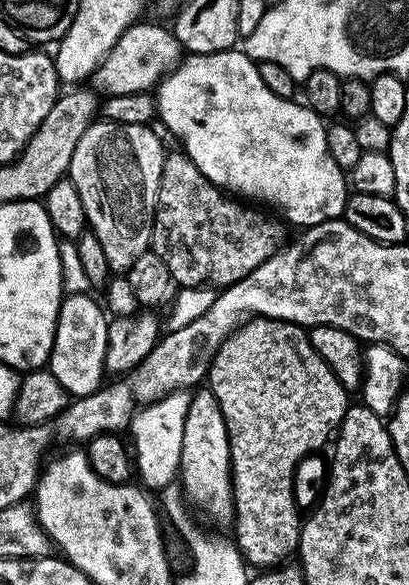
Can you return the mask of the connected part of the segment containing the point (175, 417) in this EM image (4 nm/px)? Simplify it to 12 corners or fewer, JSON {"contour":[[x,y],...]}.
{"contour":[[189,390],[135,410],[128,435],[141,486],[179,478]]}

